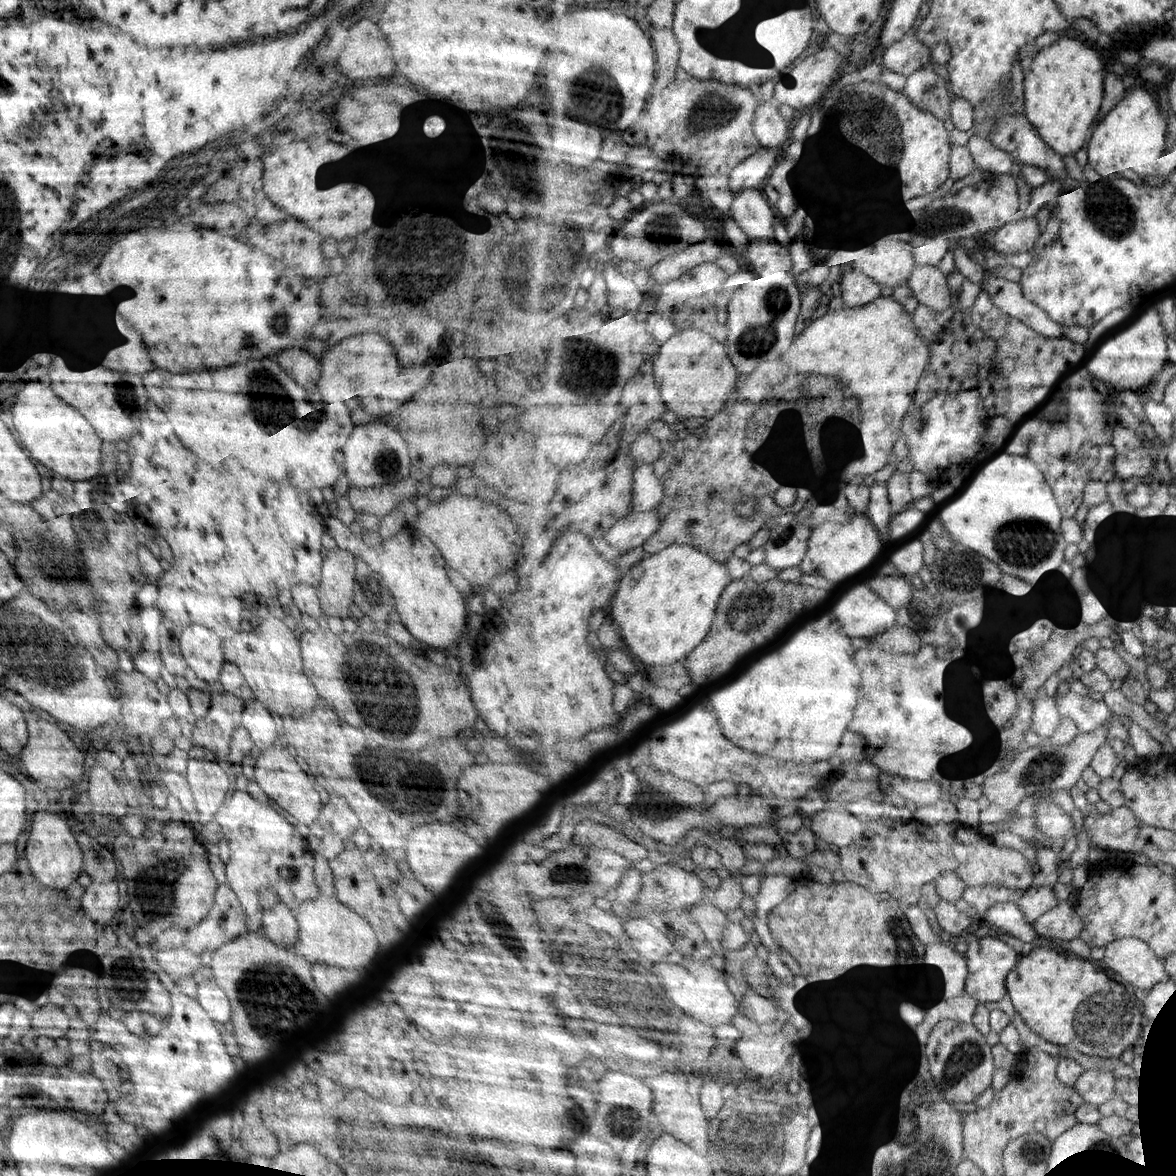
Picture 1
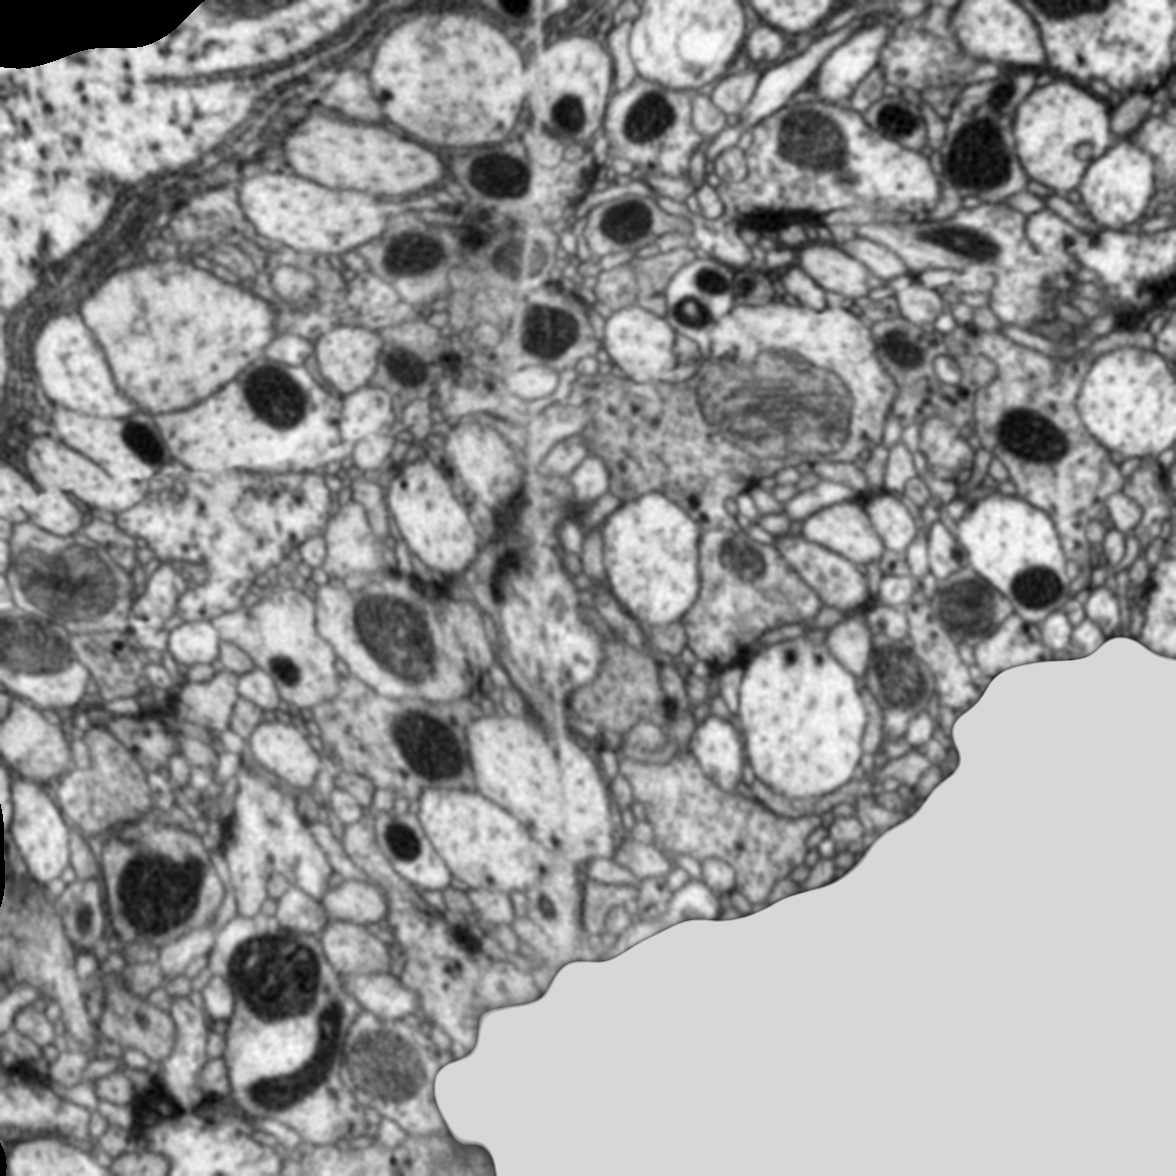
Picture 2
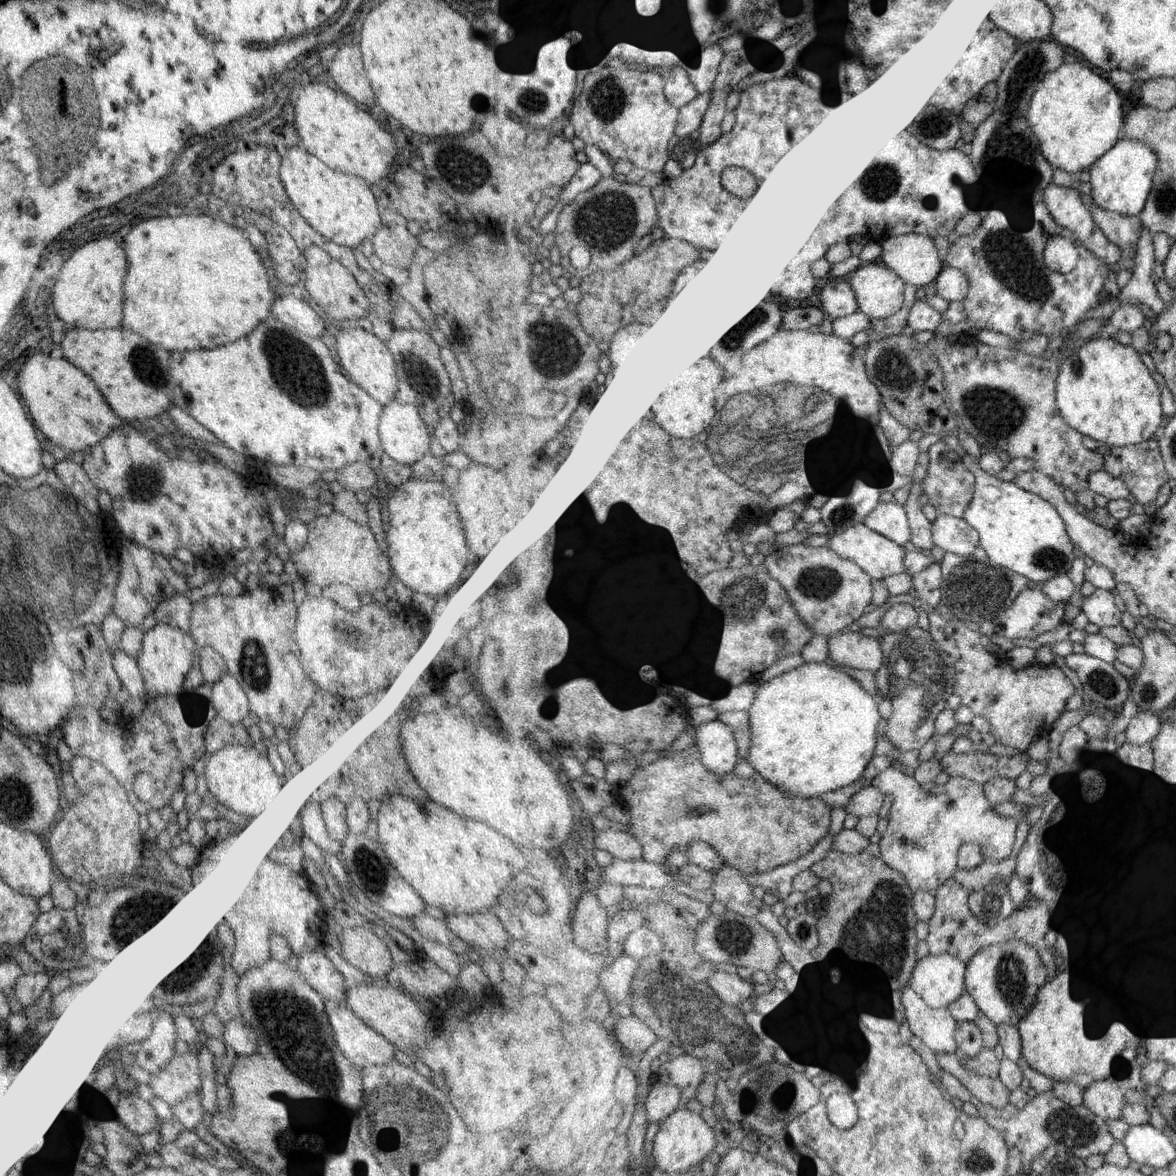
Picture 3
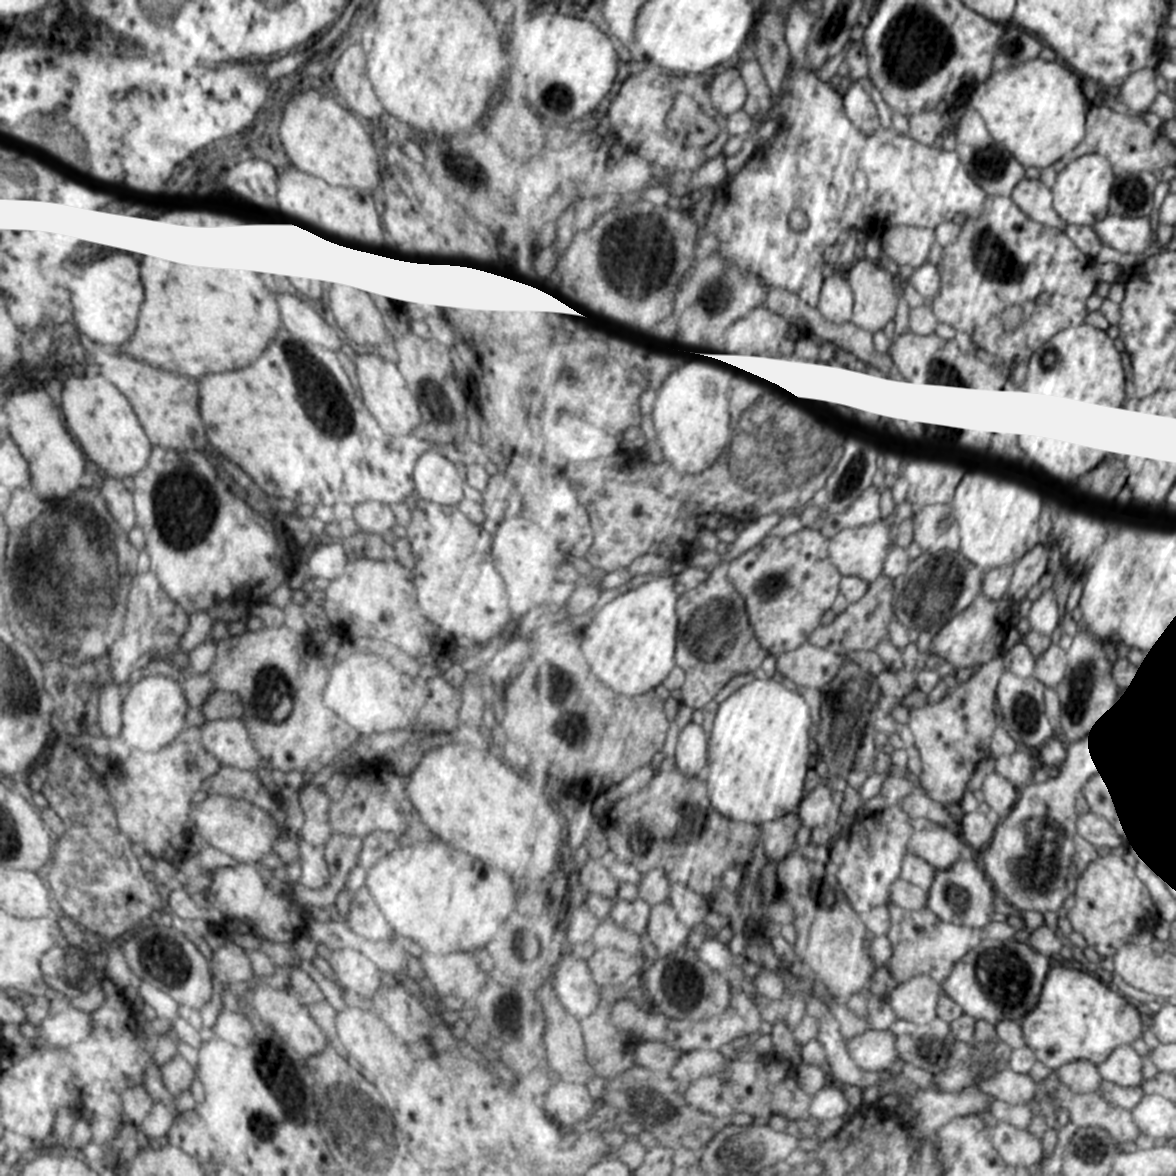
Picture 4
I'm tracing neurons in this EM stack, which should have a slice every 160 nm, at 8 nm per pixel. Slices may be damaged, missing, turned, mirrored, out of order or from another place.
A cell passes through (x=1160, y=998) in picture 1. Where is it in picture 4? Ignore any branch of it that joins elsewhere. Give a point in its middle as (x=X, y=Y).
(x=1174, y=1025)

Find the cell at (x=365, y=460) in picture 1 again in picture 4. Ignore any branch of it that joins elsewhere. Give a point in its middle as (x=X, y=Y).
(x=436, y=479)

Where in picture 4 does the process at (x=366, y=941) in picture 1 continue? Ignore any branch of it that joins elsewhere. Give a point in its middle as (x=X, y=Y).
(x=354, y=973)

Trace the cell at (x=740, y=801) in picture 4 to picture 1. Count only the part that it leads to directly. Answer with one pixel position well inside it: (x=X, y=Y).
(x=785, y=680)

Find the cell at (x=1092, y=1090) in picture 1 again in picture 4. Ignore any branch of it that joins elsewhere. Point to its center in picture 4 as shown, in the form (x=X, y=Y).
(x=1125, y=1067)

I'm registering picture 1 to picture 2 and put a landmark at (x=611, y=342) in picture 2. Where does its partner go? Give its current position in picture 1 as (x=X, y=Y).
(x=661, y=381)

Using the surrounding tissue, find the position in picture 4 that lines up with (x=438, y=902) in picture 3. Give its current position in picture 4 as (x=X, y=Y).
(x=424, y=940)

